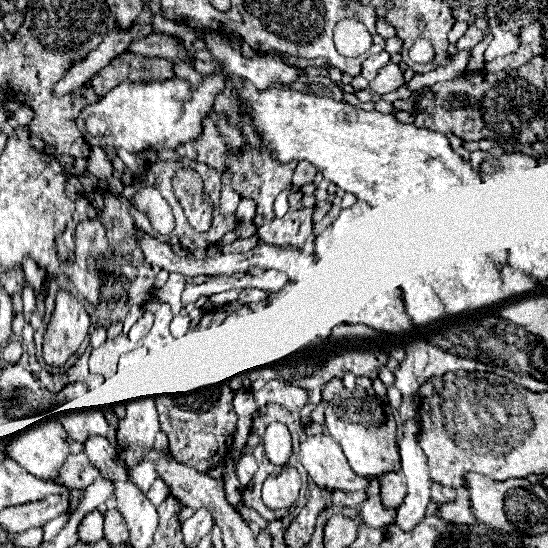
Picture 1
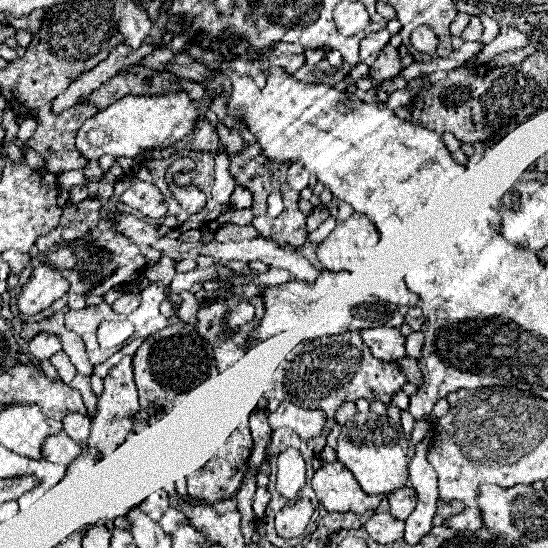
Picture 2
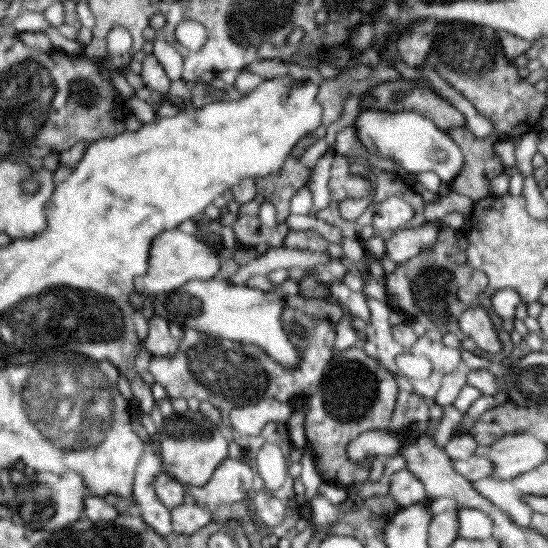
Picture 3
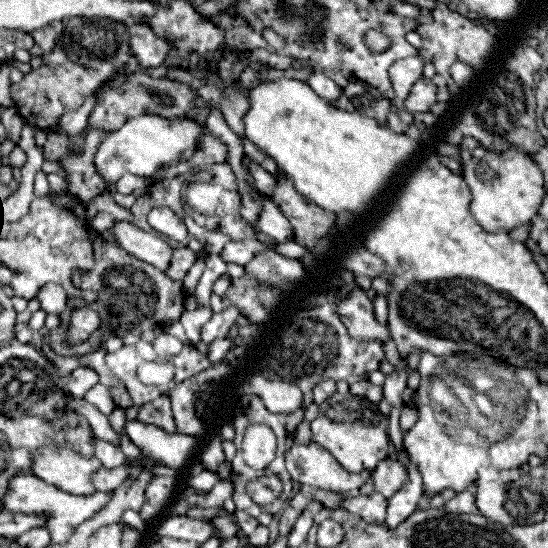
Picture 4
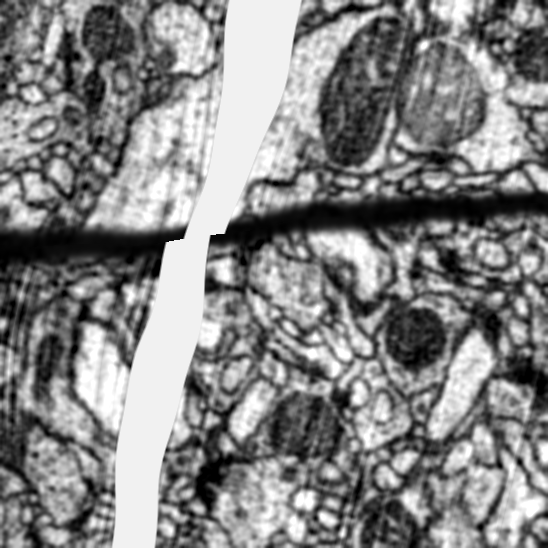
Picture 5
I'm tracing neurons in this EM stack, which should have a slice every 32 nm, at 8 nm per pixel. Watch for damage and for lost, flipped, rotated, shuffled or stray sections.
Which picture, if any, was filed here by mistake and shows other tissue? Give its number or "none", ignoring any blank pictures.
none

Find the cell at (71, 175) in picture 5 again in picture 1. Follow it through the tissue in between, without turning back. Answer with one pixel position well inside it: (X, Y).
(389, 79)

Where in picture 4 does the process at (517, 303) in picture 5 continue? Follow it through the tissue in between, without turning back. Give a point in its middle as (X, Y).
(208, 480)

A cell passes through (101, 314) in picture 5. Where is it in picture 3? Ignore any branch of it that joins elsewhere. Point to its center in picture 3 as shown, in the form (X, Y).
(346, 144)

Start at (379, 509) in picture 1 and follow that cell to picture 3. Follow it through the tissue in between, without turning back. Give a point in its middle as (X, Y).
(186, 520)

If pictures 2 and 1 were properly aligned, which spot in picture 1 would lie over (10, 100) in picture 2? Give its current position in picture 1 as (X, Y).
(4, 87)

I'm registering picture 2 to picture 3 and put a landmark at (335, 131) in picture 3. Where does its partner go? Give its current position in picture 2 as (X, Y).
(210, 122)

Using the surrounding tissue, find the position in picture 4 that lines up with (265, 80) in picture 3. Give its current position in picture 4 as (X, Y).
(304, 85)

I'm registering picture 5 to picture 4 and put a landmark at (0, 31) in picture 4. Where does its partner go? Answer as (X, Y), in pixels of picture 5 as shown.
(3, 534)

